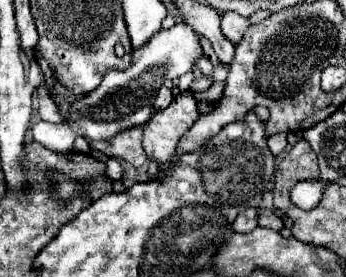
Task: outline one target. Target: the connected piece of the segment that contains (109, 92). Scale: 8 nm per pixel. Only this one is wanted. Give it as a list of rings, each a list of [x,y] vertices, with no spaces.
[[[181,22],[171,30],[161,30],[153,36],[153,40],[149,40],[149,44],[133,52],[129,68],[109,68],[99,88],[73,100],[73,106],[69,106],[69,116],[59,124],[37,122],[33,126],[33,140],[53,152],[69,152],[77,136],[85,136],[89,140],[111,140],[111,136],[117,136],[123,130],[143,126],[147,122],[149,90],[157,90],[165,78],[175,80],[189,72],[199,56],[203,56],[199,34],[195,34],[187,24]]]

